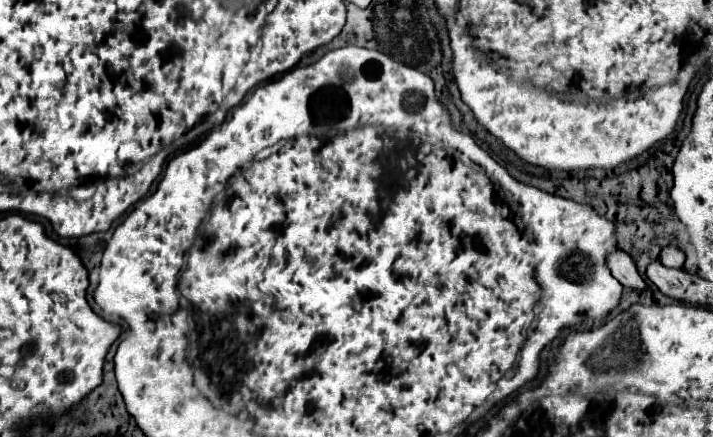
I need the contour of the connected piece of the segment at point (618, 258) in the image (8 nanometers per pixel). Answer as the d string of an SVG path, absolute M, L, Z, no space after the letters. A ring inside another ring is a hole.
M618 251L614 255L608 257L608 267L612 271L612 275L624 285L624 287L630 287L634 291L646 291L648 285L646 281L638 275L638 269L632 261L632 257L624 251Z

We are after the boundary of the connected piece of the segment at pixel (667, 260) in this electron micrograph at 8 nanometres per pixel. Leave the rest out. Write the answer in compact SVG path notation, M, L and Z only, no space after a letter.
M664 247L660 253L660 261L662 261L662 265L666 265L670 269L682 269L684 253L678 247Z

